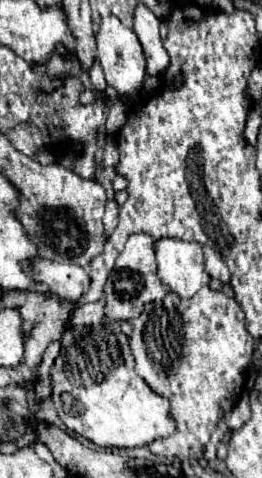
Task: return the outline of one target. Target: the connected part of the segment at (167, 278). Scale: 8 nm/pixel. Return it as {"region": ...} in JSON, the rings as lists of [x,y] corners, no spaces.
{"region":[[[181,239],[155,241],[159,279],[179,297],[189,299],[201,287],[209,285],[211,277],[205,271],[203,247]]]}

